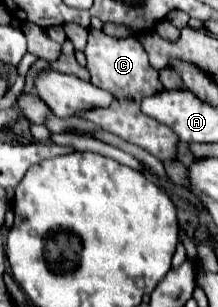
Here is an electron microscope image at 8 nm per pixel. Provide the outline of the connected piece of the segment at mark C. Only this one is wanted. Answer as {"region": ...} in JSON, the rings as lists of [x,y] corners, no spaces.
{"region":[[[92,27],[88,33],[88,45],[86,45],[84,53],[88,59],[86,67],[88,67],[90,77],[92,77],[90,81],[102,89],[112,91],[114,103],[106,109],[94,109],[92,113],[80,113],[80,117],[86,117],[86,119],[102,125],[106,131],[122,137],[124,141],[130,141],[134,145],[144,147],[146,151],[156,155],[160,161],[174,159],[178,137],[166,125],[160,125],[158,121],[146,117],[138,105],[138,101],[142,97],[162,89],[162,85],[158,81],[158,71],[154,67],[150,67],[148,55],[146,55],[142,43],[138,41],[138,37],[128,35],[128,37],[118,39],[118,37],[112,37],[108,33]]]}

